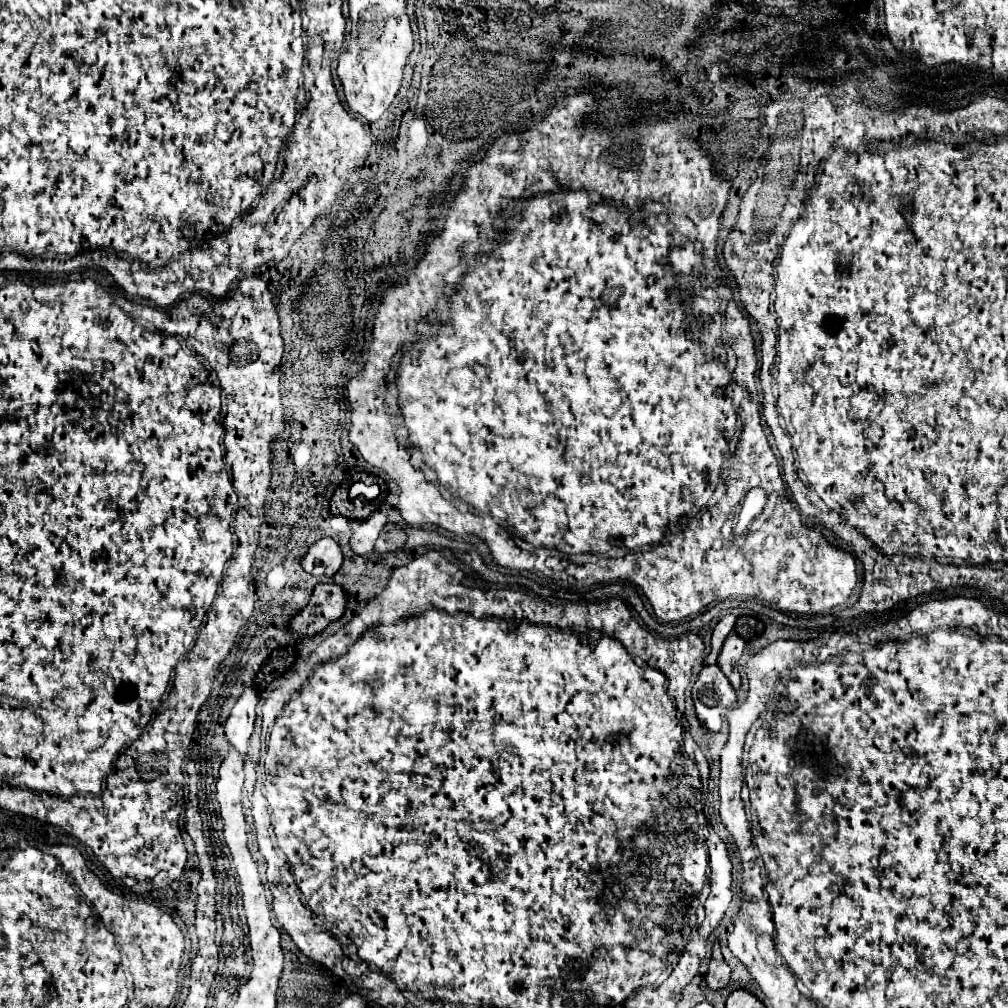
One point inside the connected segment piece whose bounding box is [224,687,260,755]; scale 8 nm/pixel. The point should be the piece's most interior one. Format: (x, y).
(239, 726)

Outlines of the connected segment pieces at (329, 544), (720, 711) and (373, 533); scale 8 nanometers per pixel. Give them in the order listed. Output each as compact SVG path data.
M324 537L308 549L308 555L304 557L302 567L310 575L332 577L340 569L342 563L344 563L344 555L338 541L332 537Z
M706 665L700 671L692 699L700 723L710 731L720 731L726 711L736 707L736 691L718 665Z
M374 511L366 521L362 521L362 525L354 531L352 539L350 539L350 547L354 553L358 555L368 555L374 551L374 543L380 535L380 531L384 529L384 525L388 523L386 513L382 511Z

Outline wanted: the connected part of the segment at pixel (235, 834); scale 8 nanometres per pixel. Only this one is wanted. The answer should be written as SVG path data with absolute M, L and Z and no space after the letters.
M230 747L230 755L220 765L220 777L216 783L216 799L220 803L224 819L224 839L234 849L236 843L244 843L246 817L240 803L240 791L244 783L244 757Z

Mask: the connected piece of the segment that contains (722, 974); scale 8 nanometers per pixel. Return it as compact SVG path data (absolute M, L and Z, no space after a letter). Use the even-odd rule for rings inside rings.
M714 943L712 961L710 961L710 967L706 973L706 983L712 991L718 991L718 989L724 989L728 985L728 979L730 979L730 967L720 953L720 945Z

